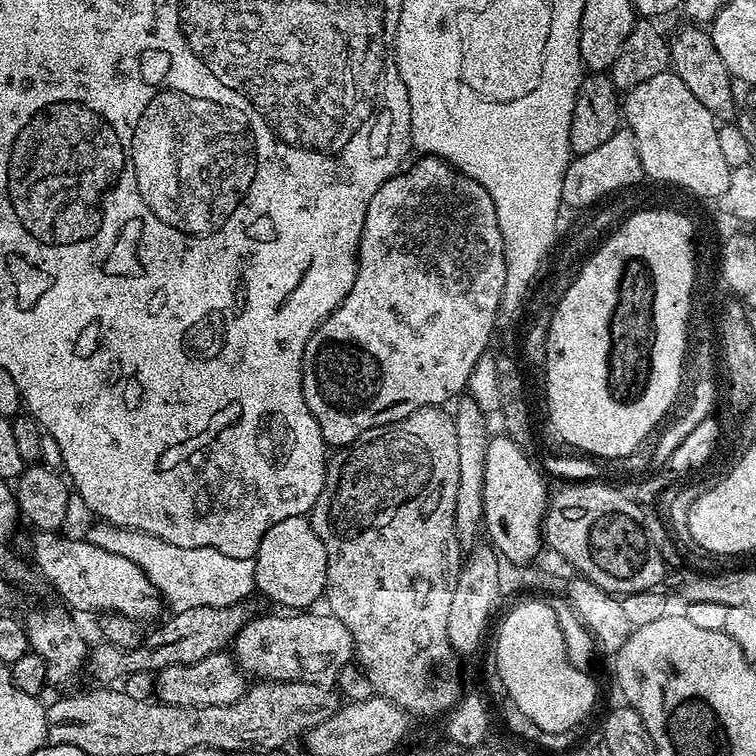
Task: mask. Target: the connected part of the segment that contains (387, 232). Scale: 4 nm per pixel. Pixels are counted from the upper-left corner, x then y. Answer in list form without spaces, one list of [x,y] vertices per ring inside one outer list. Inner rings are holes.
[[[421,155],[417,164],[409,163],[407,167],[391,176],[378,190],[374,190],[374,198],[370,198],[370,206],[366,206],[366,222],[362,226],[360,254],[356,257],[356,277],[354,286],[350,286],[350,294],[346,294],[343,302],[314,330],[310,342],[306,342],[304,351],[304,373],[302,374],[302,390],[306,398],[306,406],[310,414],[318,422],[322,430],[325,445],[343,446],[352,444],[366,430],[381,428],[387,424],[398,422],[420,408],[447,405],[447,400],[459,397],[469,387],[469,380],[475,363],[489,351],[484,345],[488,341],[489,324],[492,322],[493,309],[496,308],[497,296],[503,280],[503,264],[500,259],[500,241],[496,232],[499,230],[498,218],[494,210],[494,202],[490,194],[474,178],[457,172],[445,160],[436,156]],[[436,196],[448,196],[448,216],[440,209]]]

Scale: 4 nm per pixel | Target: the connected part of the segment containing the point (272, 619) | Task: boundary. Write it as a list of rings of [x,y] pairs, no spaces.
[[[304,610],[299,614],[280,614],[284,616],[260,616],[257,620],[249,619],[240,627],[234,641],[234,659],[249,677],[259,678],[264,682],[285,680],[286,682],[310,682],[332,686],[336,684],[338,674],[347,664],[353,663],[354,645],[350,630],[338,622],[331,614],[315,616],[315,611]]]

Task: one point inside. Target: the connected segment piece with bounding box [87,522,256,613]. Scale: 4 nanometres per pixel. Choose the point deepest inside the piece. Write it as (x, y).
(186, 578)

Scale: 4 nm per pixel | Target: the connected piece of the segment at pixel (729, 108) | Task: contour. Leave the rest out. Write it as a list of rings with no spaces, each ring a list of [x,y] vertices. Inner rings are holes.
[[[684,22],[668,40],[668,55],[671,71],[686,82],[690,94],[694,94],[694,98],[698,98],[698,102],[702,102],[702,106],[706,106],[717,121],[732,122],[737,119],[736,92],[732,89],[734,77],[726,70],[726,62],[722,62],[718,46],[714,46],[712,33],[707,27],[696,22]]]

